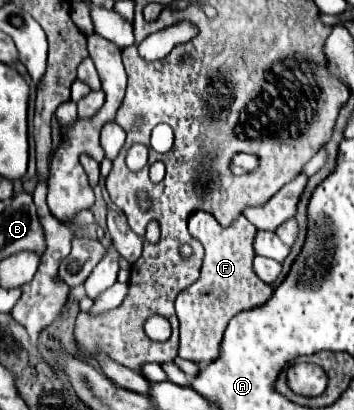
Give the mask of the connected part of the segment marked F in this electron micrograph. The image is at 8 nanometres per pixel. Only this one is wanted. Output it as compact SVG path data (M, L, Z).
M195 212L189 218L189 232L203 244L205 260L201 278L183 290L175 300L175 310L181 324L179 358L209 364L217 360L221 352L221 340L229 320L243 310L263 306L273 296L273 286L265 284L253 272L253 258L257 256L253 252L253 236L257 234L257 228L245 216L239 216L229 228L221 228L211 214Z

